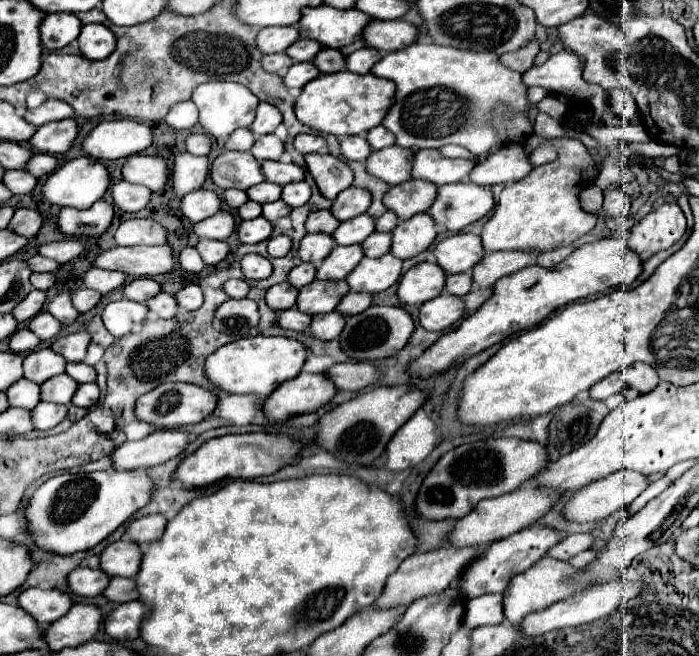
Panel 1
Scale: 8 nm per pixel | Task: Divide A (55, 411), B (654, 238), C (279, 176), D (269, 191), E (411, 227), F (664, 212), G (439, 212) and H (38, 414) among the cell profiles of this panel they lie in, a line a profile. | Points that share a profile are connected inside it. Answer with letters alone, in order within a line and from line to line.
A H
B F
C
D
E
G

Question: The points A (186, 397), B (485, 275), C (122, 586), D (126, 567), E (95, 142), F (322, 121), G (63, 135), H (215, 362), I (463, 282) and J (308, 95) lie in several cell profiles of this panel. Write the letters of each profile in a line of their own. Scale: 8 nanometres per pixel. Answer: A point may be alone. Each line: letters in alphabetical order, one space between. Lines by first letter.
A
B
C
D
E
F J
G
H
I

